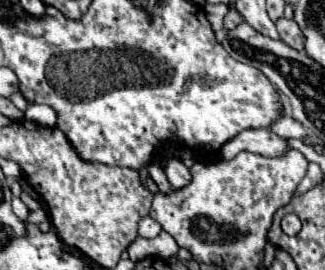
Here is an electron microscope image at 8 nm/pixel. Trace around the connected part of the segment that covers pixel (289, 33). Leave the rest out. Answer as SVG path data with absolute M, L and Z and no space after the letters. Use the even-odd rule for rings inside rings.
M281 17L275 25L277 25L277 31L281 35L281 41L285 41L289 47L293 47L297 51L303 51L303 41L305 39L303 39L303 35L301 35L295 21L289 21L289 19Z

